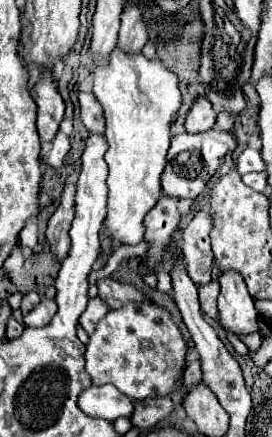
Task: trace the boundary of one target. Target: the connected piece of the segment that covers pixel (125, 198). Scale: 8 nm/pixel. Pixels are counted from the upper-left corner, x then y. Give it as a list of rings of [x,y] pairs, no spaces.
[[[118,48],[110,56],[110,64],[104,68],[98,68],[94,72],[94,88],[92,92],[104,106],[106,116],[106,138],[108,138],[108,152],[104,154],[104,160],[108,162],[110,174],[108,174],[108,216],[104,220],[106,236],[114,244],[128,244],[136,246],[144,240],[144,216],[148,210],[154,208],[154,204],[162,196],[162,170],[166,166],[166,152],[170,148],[170,122],[172,116],[180,108],[180,90],[178,90],[178,78],[164,68],[160,60],[146,60],[142,54],[126,56]]]

